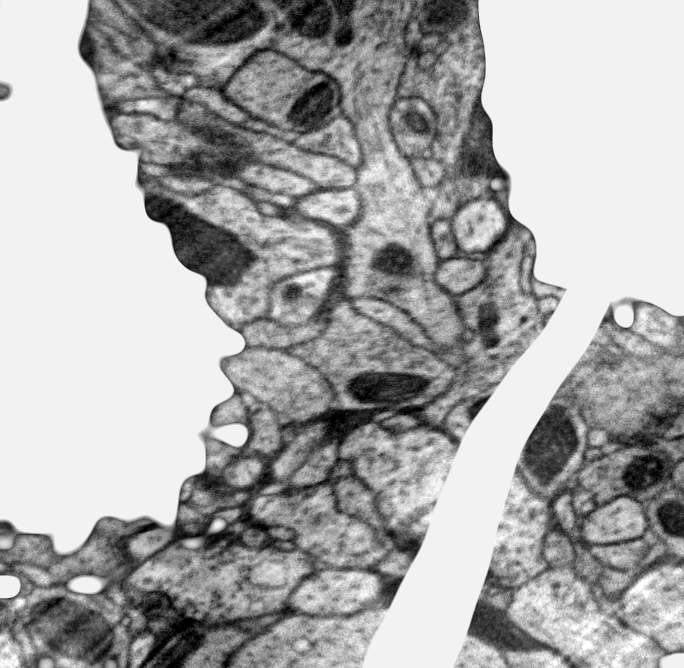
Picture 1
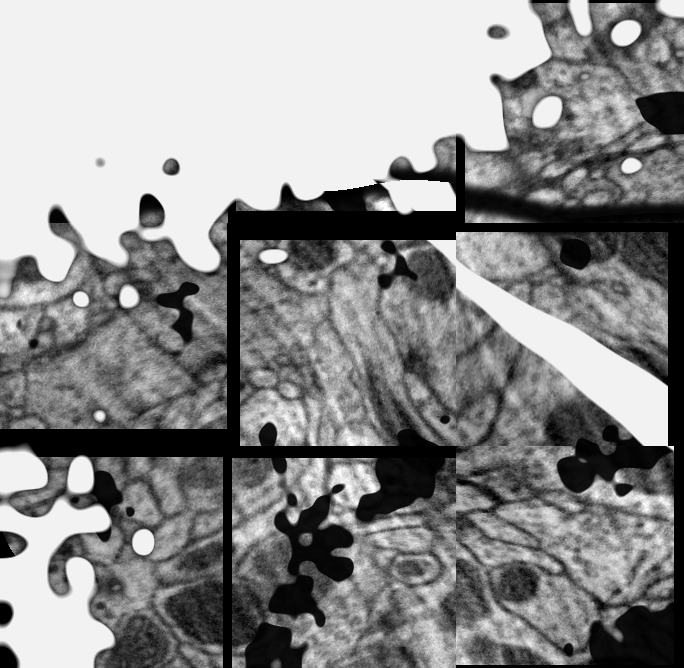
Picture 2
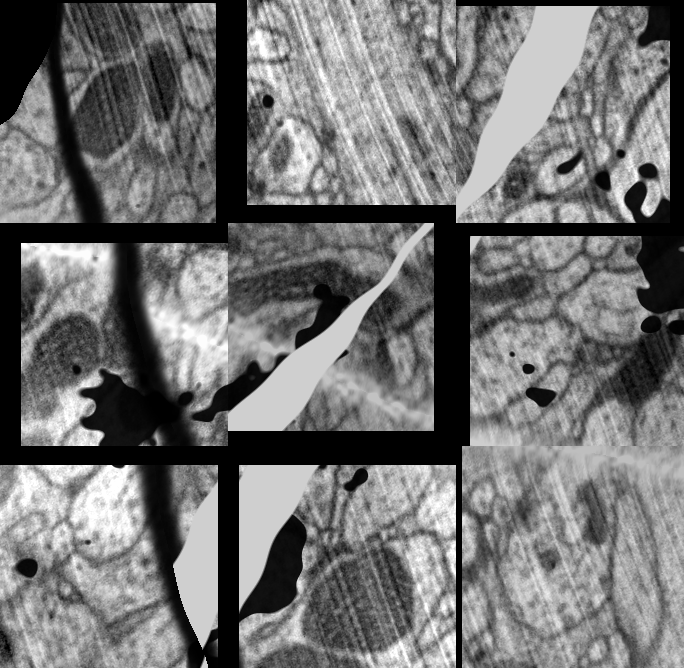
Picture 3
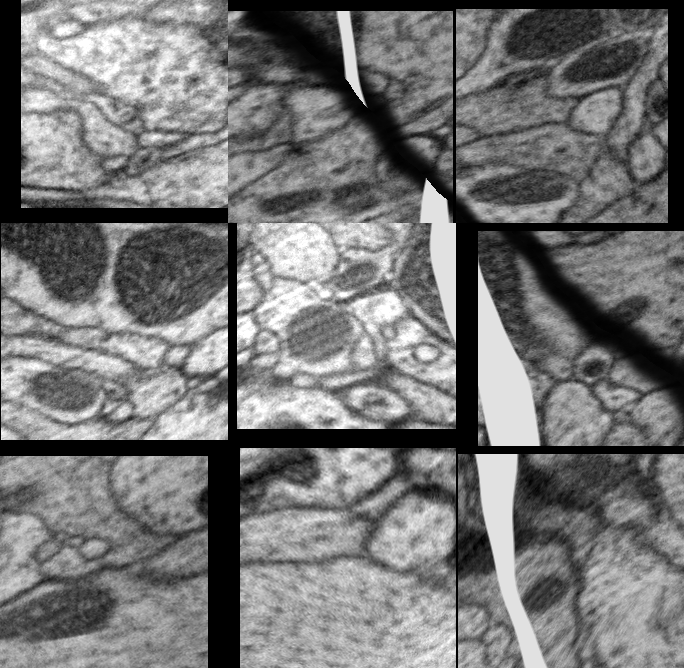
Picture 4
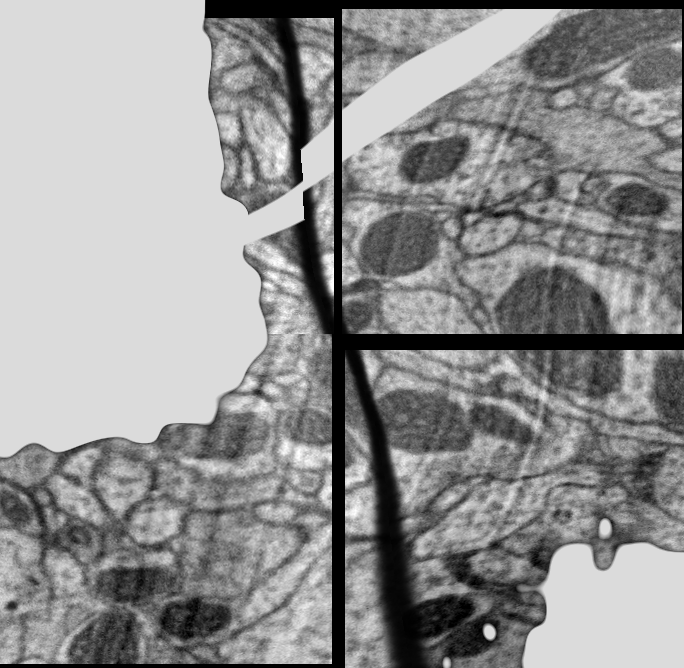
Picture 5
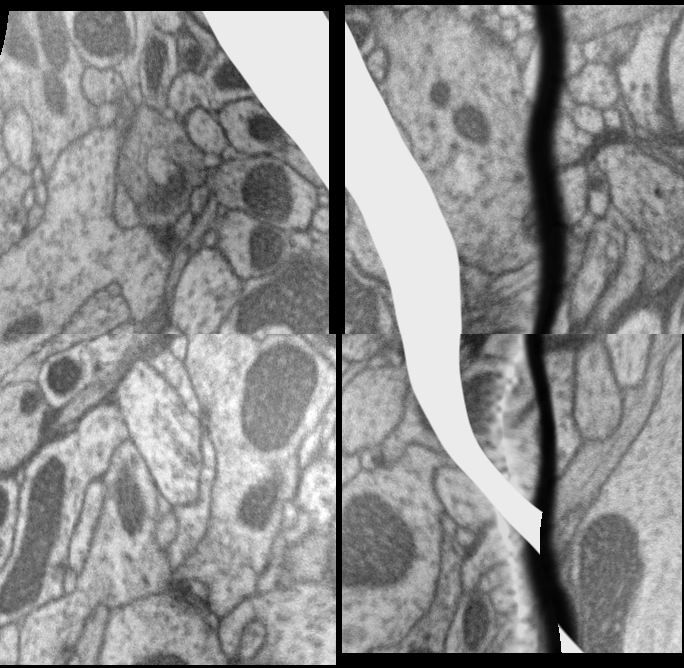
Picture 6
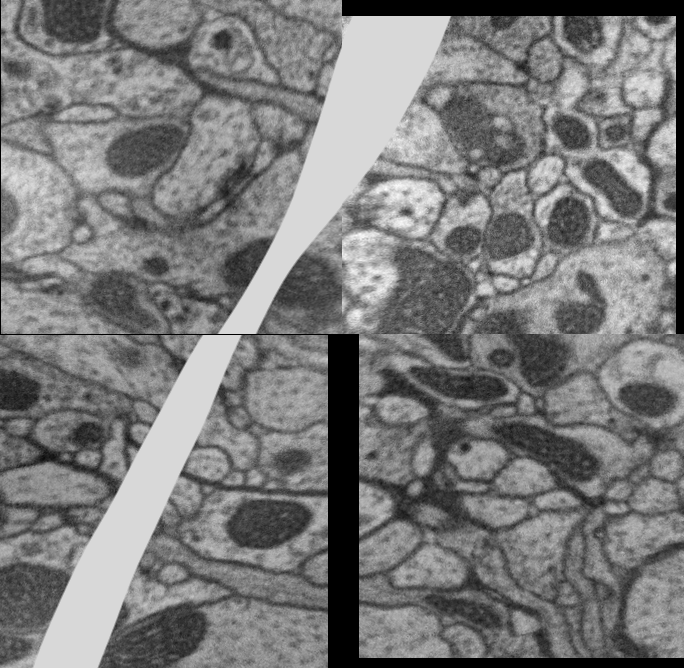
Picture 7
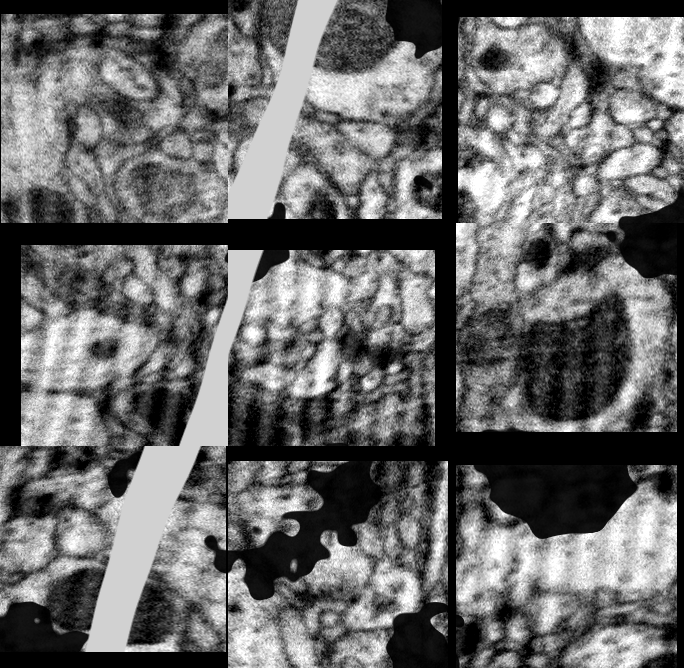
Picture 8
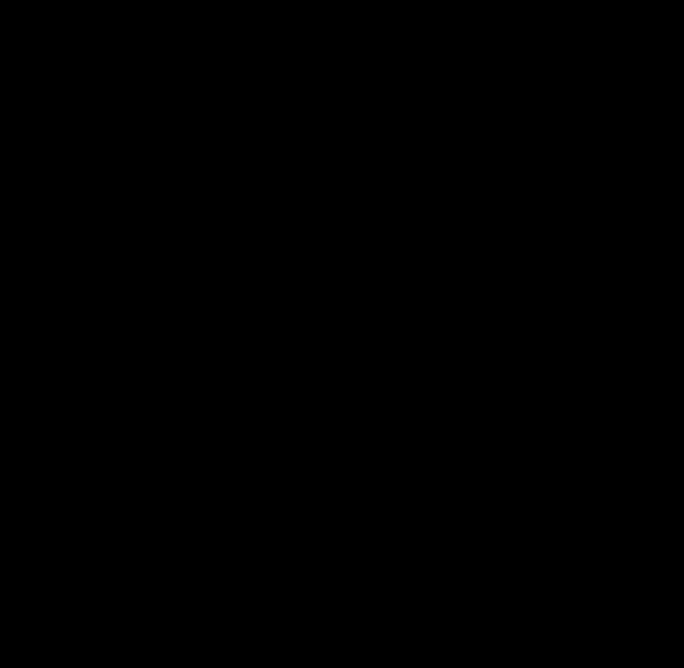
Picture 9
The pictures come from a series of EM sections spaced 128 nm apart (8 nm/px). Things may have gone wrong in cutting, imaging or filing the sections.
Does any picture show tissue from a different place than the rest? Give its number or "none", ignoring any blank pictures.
8

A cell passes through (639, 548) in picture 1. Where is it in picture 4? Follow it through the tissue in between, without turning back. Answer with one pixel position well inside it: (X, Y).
(662, 407)

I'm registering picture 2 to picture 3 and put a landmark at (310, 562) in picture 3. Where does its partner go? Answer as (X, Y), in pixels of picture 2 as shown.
(566, 281)

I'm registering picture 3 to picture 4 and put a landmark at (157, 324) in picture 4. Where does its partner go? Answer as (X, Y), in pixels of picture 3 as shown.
(409, 620)

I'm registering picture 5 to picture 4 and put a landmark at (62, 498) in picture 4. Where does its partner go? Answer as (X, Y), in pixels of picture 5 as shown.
(611, 131)

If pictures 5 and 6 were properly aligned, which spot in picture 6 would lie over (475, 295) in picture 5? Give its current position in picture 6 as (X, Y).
(383, 463)

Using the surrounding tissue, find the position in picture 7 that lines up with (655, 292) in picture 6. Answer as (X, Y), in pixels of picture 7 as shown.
(475, 565)

